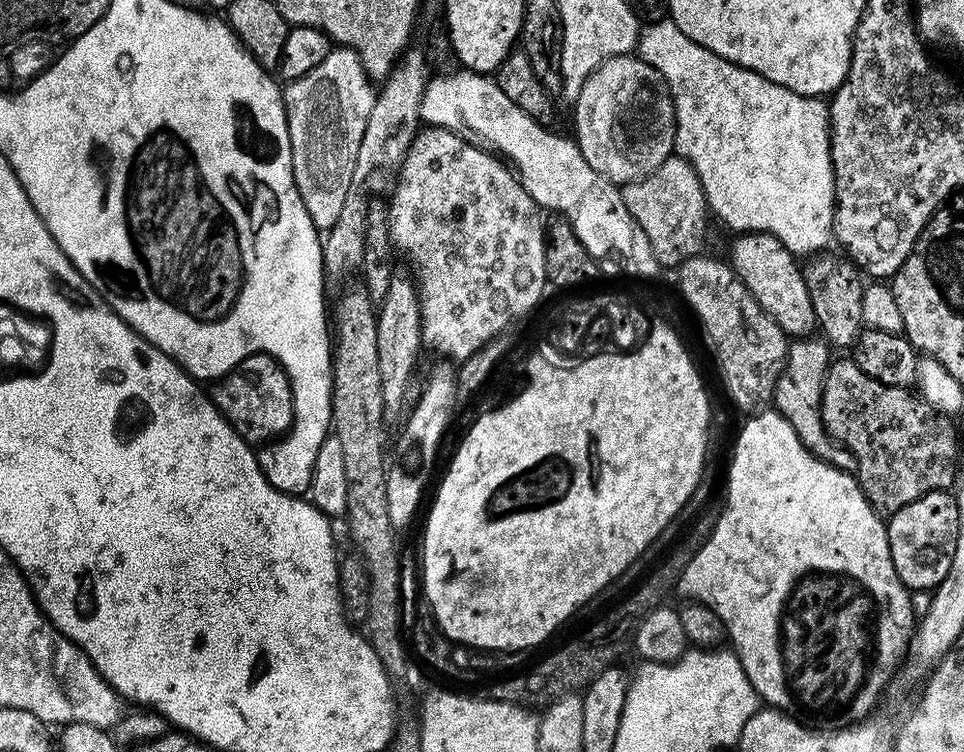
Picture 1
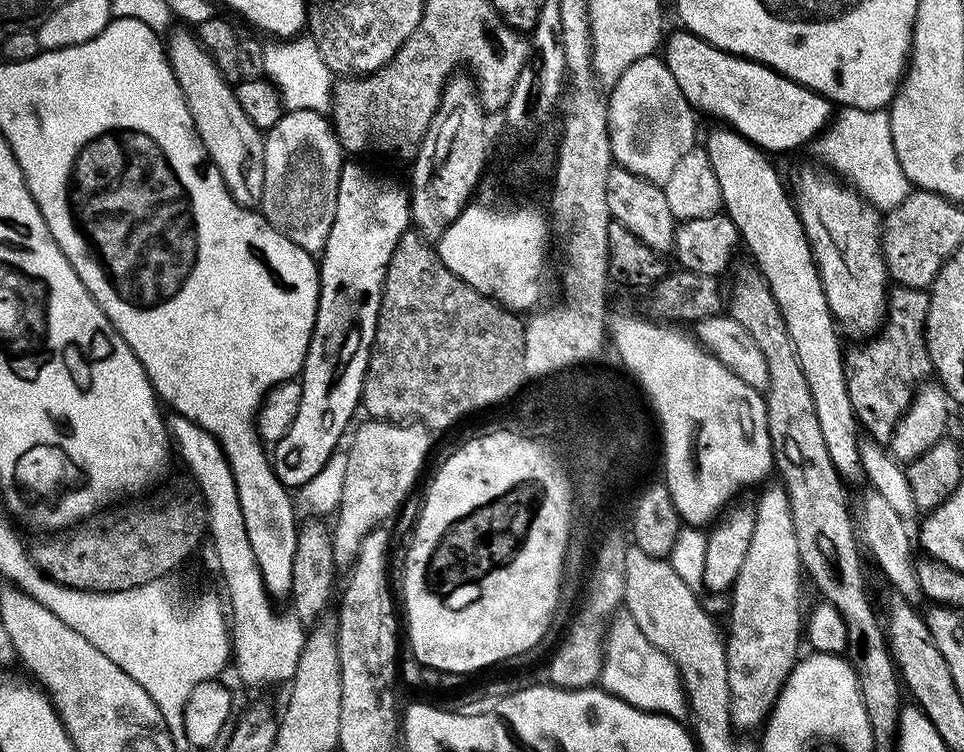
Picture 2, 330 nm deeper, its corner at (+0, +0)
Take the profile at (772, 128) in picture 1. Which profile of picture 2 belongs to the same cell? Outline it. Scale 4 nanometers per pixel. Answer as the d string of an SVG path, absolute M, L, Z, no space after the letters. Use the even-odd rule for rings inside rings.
M841 107L833 115L828 127L816 137L815 148L820 155L821 165L827 166L837 177L852 176L851 187L855 188L865 200L869 200L881 213L886 214L894 210L908 196L910 185L902 166L898 166L898 154L894 154L894 138L890 134L890 118L885 109Z

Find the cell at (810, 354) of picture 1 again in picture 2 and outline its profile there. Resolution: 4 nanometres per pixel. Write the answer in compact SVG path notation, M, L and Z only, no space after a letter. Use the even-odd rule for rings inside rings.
M893 287L886 308L886 319L875 337L877 340L861 352L849 351L844 373L857 425L863 431L865 428L868 431L865 433L876 443L888 446L897 422L916 396L916 389L933 375L933 371L924 337L924 323L930 310L928 292L923 288Z

